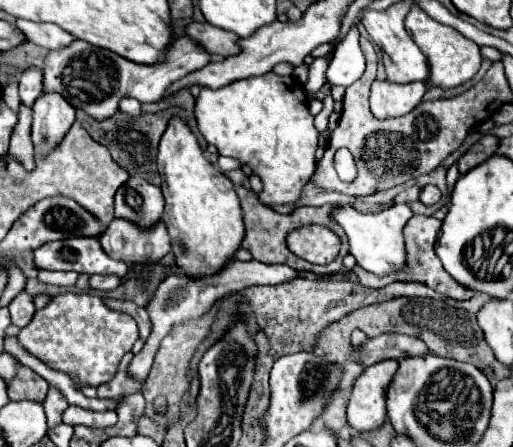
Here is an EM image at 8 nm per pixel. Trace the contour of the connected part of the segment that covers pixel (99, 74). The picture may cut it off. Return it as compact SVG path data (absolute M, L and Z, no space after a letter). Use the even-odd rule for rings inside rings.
M187 36L177 38L169 50L165 50L165 60L157 64L137 64L85 40L73 40L69 46L49 52L43 68L43 86L49 92L63 94L75 108L85 110L89 116L103 120L115 114L123 96L133 96L139 102L155 102L165 94L169 84L181 80L189 72L201 70L207 62L209 56L205 50Z

